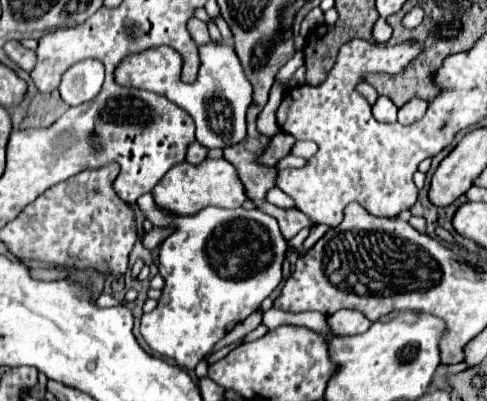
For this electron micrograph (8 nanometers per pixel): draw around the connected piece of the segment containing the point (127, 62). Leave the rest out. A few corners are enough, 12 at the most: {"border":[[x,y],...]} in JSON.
{"border":[[172,47],[128,55],[118,85],[192,115],[196,139],[224,149],[246,137],[252,85],[234,47],[198,47],[196,83]]}

